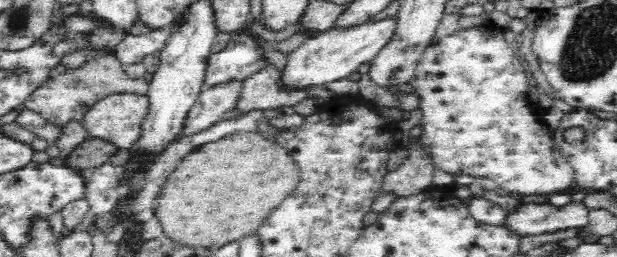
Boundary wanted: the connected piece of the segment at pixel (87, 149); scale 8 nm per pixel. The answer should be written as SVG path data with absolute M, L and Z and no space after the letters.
M90 138L77 145L65 158L65 166L76 171L100 167L117 151L114 144L102 139Z

